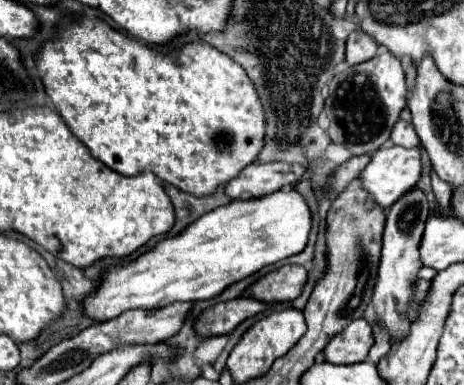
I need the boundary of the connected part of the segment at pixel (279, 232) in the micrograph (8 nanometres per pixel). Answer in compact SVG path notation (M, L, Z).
M280 189L276 193L256 197L250 201L232 201L226 207L218 207L202 215L198 221L188 225L186 231L180 233L178 237L168 237L160 241L152 251L140 255L136 261L110 267L104 275L100 289L88 295L88 299L84 299L84 315L102 323L130 309L154 309L154 307L166 307L168 303L174 301L210 299L222 293L228 285L258 273L262 267L274 265L286 257L302 253L306 249L310 229L312 229L310 207L296 189Z

